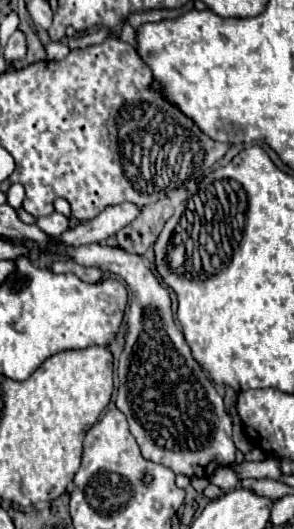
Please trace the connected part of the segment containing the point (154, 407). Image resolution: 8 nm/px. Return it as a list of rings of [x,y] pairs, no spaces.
[[[90,244],[90,246],[54,246],[56,256],[74,258],[82,266],[96,266],[104,272],[112,272],[126,280],[130,288],[130,312],[128,312],[128,332],[124,350],[120,354],[118,376],[120,388],[116,396],[116,406],[128,418],[132,436],[136,438],[140,452],[146,460],[168,466],[174,474],[184,474],[188,478],[202,476],[210,478],[218,468],[232,466],[236,462],[236,446],[232,442],[232,420],[224,408],[222,396],[216,392],[214,384],[208,382],[206,372],[192,358],[192,352],[172,318],[172,306],[166,286],[150,272],[138,254],[128,254],[120,248]]]

